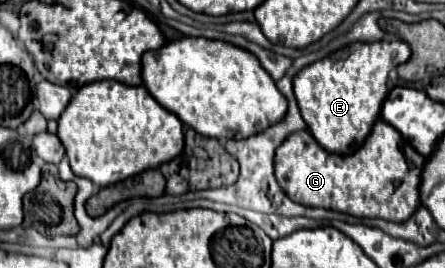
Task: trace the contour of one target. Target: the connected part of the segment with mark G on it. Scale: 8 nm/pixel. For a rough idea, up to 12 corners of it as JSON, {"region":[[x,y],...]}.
{"region":[[385,121],[353,155],[297,131],[275,155],[295,203],[407,221],[425,157]]}

